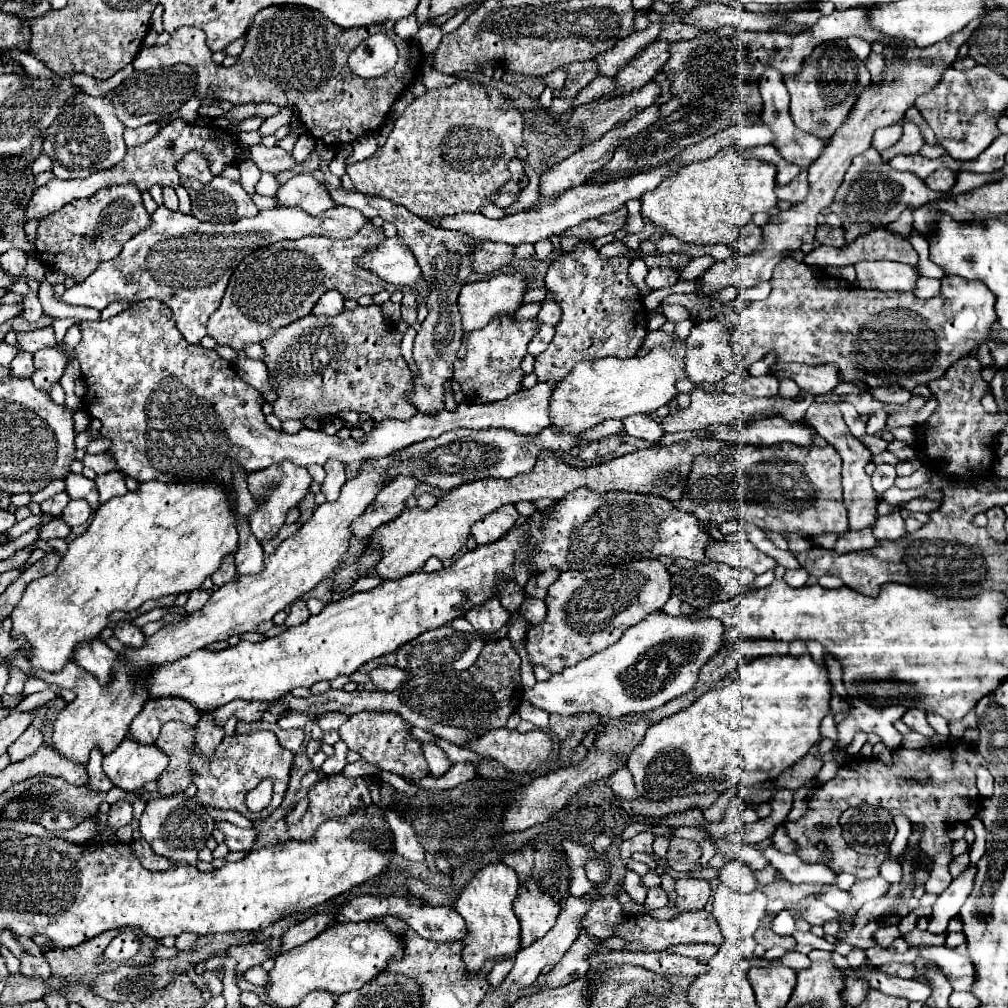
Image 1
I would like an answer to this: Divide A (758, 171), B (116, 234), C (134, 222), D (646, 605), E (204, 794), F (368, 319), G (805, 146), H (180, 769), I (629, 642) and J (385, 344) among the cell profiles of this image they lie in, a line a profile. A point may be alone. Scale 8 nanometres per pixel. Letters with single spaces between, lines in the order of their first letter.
A
B C
D
E
F J
G
H
I

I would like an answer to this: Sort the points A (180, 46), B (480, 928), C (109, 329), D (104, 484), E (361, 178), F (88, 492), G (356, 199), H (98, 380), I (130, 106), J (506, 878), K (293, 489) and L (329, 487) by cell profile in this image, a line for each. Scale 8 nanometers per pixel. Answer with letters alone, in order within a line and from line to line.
A
B J
C H
D
E
F
G
I
K
L

